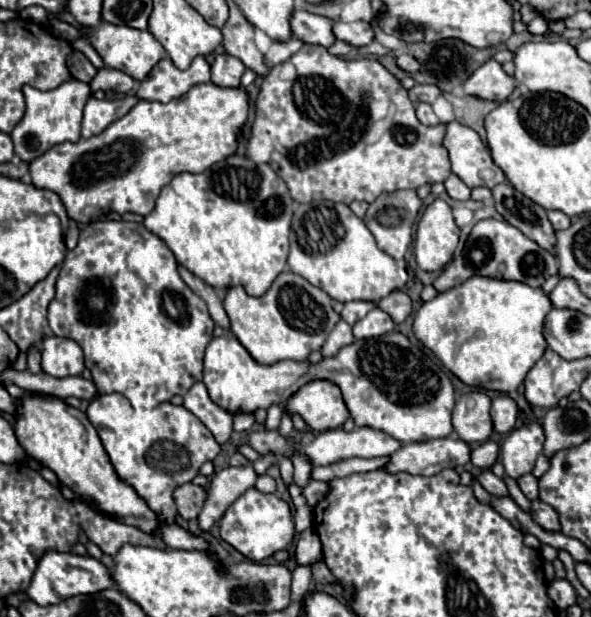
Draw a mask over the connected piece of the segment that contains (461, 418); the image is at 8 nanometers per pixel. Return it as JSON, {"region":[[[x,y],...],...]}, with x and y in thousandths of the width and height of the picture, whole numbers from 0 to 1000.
{"region":[[[817,635],[783,639],[783,642],[777,645],[777,652],[770,655],[770,661],[766,661],[766,697],[770,697],[770,703],[773,703],[783,716],[790,716],[790,720],[814,720],[814,716],[827,713],[827,707],[834,703],[827,661],[831,661],[831,645],[821,642]]]}

